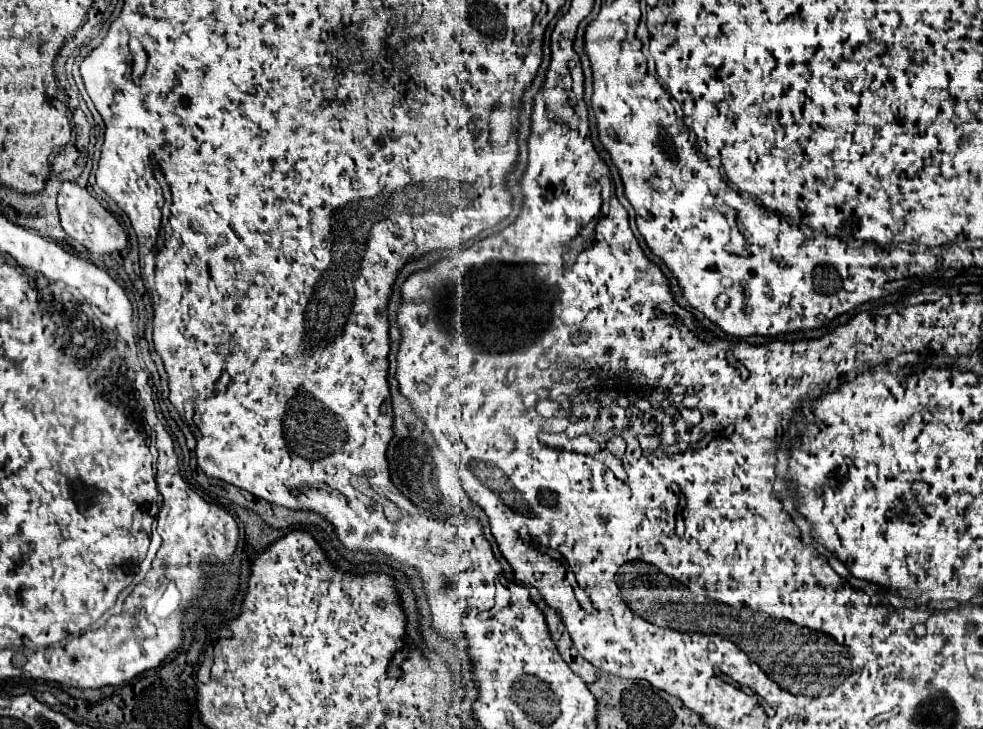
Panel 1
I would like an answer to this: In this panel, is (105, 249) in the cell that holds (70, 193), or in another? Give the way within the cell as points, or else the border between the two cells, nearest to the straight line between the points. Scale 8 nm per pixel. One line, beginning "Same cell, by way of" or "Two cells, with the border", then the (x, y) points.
Same cell, by way of (99, 232)

